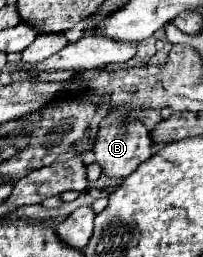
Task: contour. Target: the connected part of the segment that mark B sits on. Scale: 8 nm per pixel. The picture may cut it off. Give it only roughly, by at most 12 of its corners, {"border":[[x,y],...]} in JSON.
{"border":[[106,116],[96,162],[120,182],[152,156],[140,120]]}

